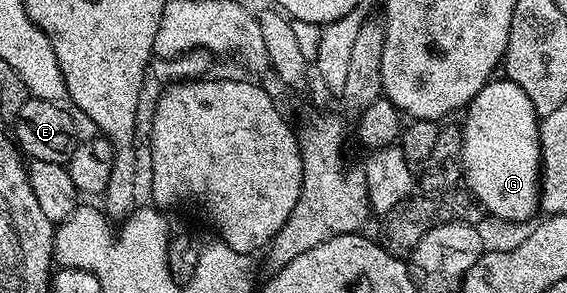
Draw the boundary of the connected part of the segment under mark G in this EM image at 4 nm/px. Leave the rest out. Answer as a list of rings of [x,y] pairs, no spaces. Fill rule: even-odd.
[[[492,80],[466,107],[463,132],[463,177],[466,189],[488,215],[507,221],[534,219],[540,209],[540,115],[517,84]]]

